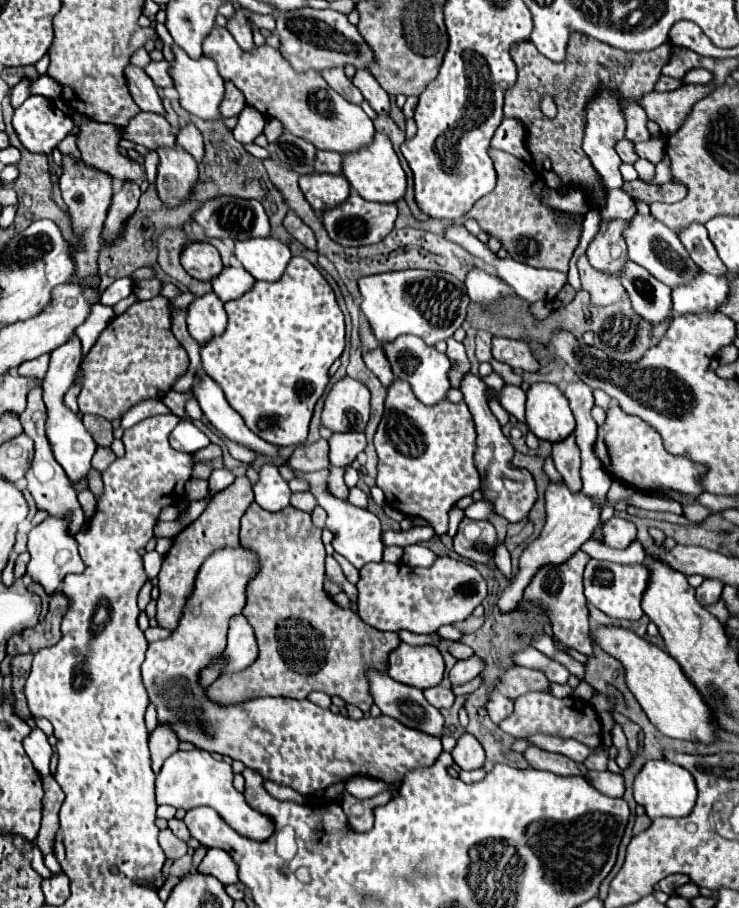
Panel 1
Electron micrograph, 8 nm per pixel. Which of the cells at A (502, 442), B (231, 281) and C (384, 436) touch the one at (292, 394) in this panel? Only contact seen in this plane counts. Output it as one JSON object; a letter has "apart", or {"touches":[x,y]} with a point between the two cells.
{"A":"apart","B":{"touches":[241,294]},"C":"apart"}

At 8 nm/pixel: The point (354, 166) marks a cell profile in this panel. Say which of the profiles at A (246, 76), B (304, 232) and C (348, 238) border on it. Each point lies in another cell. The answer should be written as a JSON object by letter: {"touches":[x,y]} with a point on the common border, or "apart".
{"A":{"touches":[361,146]},"B":"apart","C":{"touches":[369,200]}}

